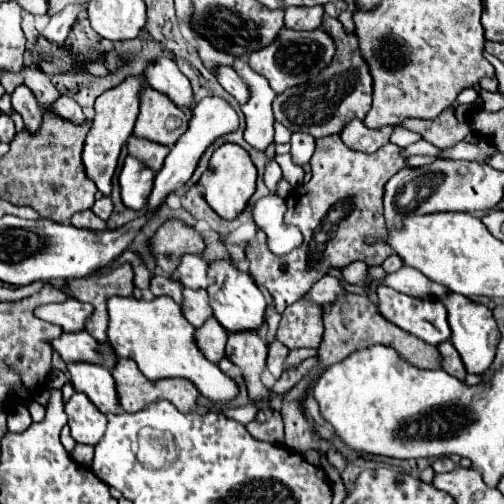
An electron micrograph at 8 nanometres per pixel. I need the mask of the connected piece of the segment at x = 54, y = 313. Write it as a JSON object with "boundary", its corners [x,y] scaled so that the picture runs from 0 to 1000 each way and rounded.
{"boundary":[[[133,591],[125,603],[89,603],[69,611],[69,627],[101,639],[109,647],[125,647],[129,659],[161,659],[169,655],[169,635],[181,627],[185,607],[149,599],[145,591]]]}

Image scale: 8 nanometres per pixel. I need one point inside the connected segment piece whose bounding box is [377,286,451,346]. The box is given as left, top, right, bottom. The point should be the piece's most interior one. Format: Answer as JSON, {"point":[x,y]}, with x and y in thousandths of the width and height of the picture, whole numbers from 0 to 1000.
{"point":[847,633]}

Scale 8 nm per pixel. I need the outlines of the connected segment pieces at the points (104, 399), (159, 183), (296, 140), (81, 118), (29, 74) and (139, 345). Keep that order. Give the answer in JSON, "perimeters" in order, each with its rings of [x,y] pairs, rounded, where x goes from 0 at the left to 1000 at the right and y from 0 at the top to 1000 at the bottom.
{"perimeters":[[[[137,718],[133,738],[145,770],[165,778],[204,821],[228,821],[236,813],[228,758],[212,730],[177,718]]],[[[419,190],[419,194],[403,194],[399,202],[391,202],[391,206],[383,210],[383,226],[379,226],[379,238],[375,238],[371,258],[367,258],[367,262],[359,266],[359,274],[347,282],[347,290],[339,294],[339,302],[335,302],[331,313],[327,313],[323,333],[319,333],[319,337],[312,341],[312,349],[308,349],[308,369],[304,369],[304,381],[300,381],[300,389],[296,389],[292,413],[296,413],[296,417],[308,417],[308,413],[323,401],[323,393],[327,393],[331,385],[359,377],[359,373],[371,365],[371,357],[379,353],[379,345],[383,345],[383,337],[387,337],[387,329],[391,329],[399,306],[411,298],[411,290],[415,290],[427,274],[435,274],[435,270],[442,270],[442,266],[450,266],[450,262],[470,258],[470,250],[474,250],[470,222],[466,222],[442,194]]],[[[585,262],[577,270],[573,286],[577,286],[581,321],[593,329],[605,329],[625,302],[625,274],[617,274],[613,266],[601,266],[601,262]]],[[[121,190],[121,194],[105,206],[105,222],[109,222],[113,230],[121,230],[121,234],[145,242],[145,246],[153,246],[153,250],[161,250],[161,246],[173,242],[173,230],[169,230],[165,218],[153,210],[153,202],[145,202],[141,194],[129,194],[129,190]]],[[[50,131],[46,135],[46,151],[50,151],[50,171],[65,179],[65,187],[73,190],[73,202],[77,210],[89,218],[89,222],[101,222],[97,206],[109,202],[109,194],[117,194],[121,187],[101,171],[101,159],[93,147],[77,143],[73,131]]],[[[224,587],[212,595],[216,651],[212,671],[220,690],[236,710],[260,710],[272,718],[276,734],[296,754],[319,750],[371,750],[391,774],[427,802],[446,802],[470,786],[470,762],[446,746],[431,722],[411,718],[395,690],[383,679],[387,651],[363,631],[359,607],[343,599],[335,587],[304,591],[300,599]]]]}

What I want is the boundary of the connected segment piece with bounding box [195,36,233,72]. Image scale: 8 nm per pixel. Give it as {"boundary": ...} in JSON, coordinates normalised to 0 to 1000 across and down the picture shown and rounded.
{"boundary":[[[387,71],[391,83],[395,83],[395,111],[403,119],[403,127],[411,131],[415,143],[423,143],[431,131],[462,131],[462,111],[450,107],[450,103],[435,103],[427,99],[407,75],[399,71]]]}

